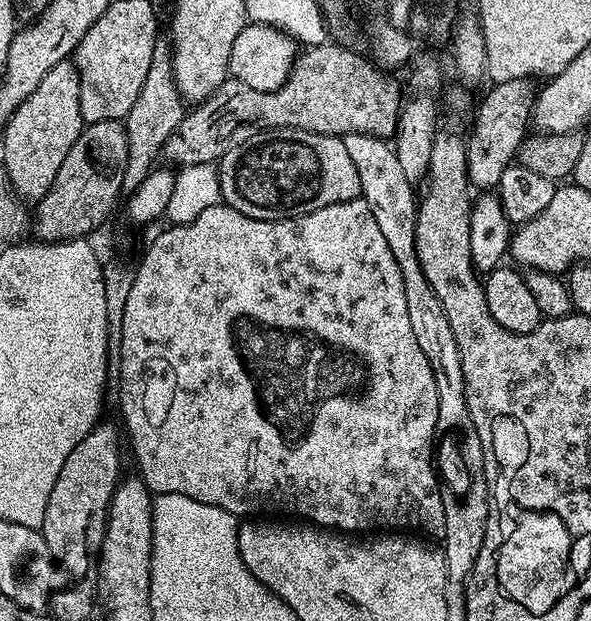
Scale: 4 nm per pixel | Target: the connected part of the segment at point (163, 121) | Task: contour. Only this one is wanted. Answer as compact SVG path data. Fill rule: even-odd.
M166 39L155 41L153 59L145 76L145 86L137 94L137 102L128 110L125 117L127 130L127 164L123 168L123 187L134 190L150 174L156 163L155 155L164 151L164 144L176 133L179 122L185 115L185 104L176 85L175 72L172 70L171 49Z

